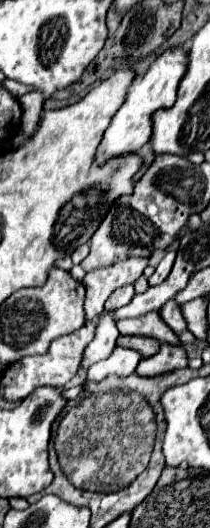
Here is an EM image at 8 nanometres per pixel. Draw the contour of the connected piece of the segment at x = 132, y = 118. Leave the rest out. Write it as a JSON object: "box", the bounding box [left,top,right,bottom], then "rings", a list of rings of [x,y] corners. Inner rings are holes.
{"box":[96,48,186,164],"rings":[[[172,48],[162,52],[156,62],[150,66],[150,70],[136,78],[134,84],[130,86],[124,104],[120,106],[120,110],[114,114],[108,130],[104,132],[104,138],[98,146],[96,152],[96,162],[104,164],[116,156],[124,156],[130,152],[136,152],[138,148],[142,148],[150,134],[152,134],[152,114],[158,108],[168,108],[172,106],[172,102],[176,100],[176,88],[180,84],[180,78],[184,76],[186,70],[186,48]]]}

